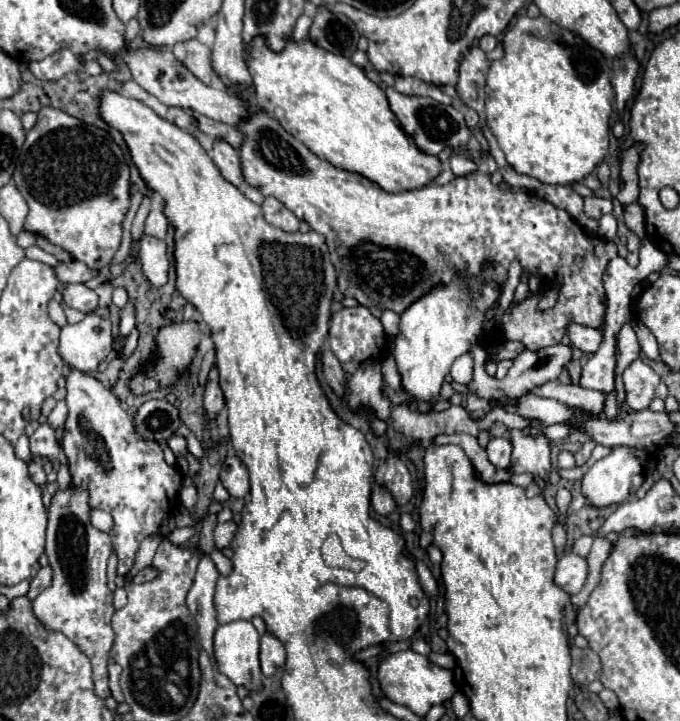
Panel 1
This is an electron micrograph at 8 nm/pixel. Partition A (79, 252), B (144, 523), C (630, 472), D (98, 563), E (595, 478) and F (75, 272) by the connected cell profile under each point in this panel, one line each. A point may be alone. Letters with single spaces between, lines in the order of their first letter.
A
B
C E
D
F

